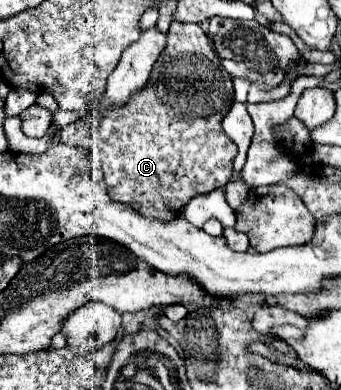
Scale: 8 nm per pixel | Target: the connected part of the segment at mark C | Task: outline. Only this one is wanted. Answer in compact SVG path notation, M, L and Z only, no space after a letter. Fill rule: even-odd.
M173 21L167 33L167 47L151 69L147 85L129 97L121 107L113 107L101 117L81 117L61 129L59 139L69 145L81 145L101 155L101 169L107 191L113 201L131 205L137 213L157 221L171 221L195 197L223 187L233 173L237 145L223 131L221 121L233 105L233 85L227 71L221 69L217 55L209 45L209 37L197 23Z

